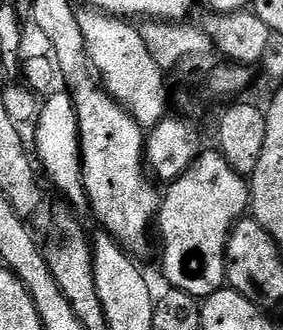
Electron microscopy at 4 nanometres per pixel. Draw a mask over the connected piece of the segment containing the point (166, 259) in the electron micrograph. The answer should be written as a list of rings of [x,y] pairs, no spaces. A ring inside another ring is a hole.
[[[206,152],[198,153],[196,160],[191,163],[184,172],[176,178],[175,181],[168,183],[166,192],[159,202],[159,209],[155,219],[155,234],[161,237],[161,265],[159,270],[165,275],[166,281],[170,283],[172,289],[181,290],[185,294],[196,300],[204,300],[210,298],[214,292],[222,289],[226,285],[227,279],[225,276],[225,248],[229,242],[229,233],[233,230],[233,225],[240,222],[242,218],[246,217],[247,211],[251,206],[251,186],[248,181],[239,172],[235,172],[235,168],[231,168],[231,164],[227,164],[227,160],[219,152],[212,152],[213,154],[205,154]]]

